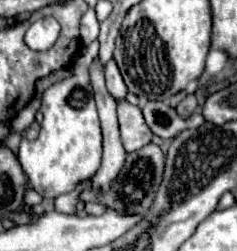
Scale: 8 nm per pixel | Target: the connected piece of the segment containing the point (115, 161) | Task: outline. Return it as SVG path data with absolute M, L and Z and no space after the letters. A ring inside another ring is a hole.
M97 57L89 67L89 75L91 75L91 85L95 91L95 101L97 101L101 129L103 129L103 161L99 171L93 175L93 189L107 191L111 181L119 175L127 153L119 139L119 123L117 123L117 109L115 109L117 103L105 87L105 67L99 63Z

